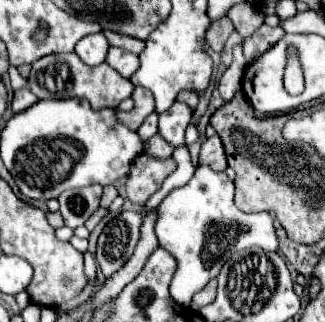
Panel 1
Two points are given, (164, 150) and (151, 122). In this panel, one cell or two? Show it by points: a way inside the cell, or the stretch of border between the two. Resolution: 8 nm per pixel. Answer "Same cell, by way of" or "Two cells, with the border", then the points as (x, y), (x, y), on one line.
Two cells, with the border (144, 143), (145, 141), (151, 139), (153, 135), (158, 134)

